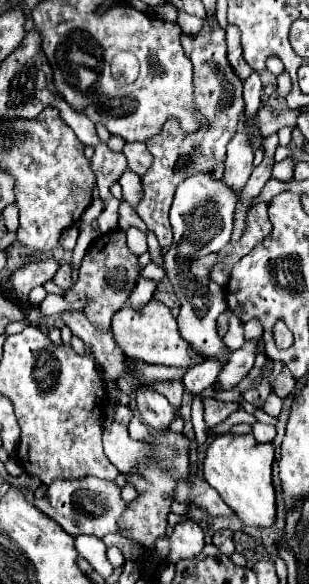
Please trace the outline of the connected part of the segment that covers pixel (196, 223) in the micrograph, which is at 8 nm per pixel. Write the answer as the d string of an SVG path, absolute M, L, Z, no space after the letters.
M207 173L193 175L185 179L177 191L171 205L171 227L173 227L173 243L165 253L165 271L167 279L173 285L175 295L181 301L181 311L177 317L179 333L201 357L227 357L231 349L217 335L217 317L225 311L225 287L217 285L213 279L199 279L191 273L191 263L195 257L205 257L213 251L221 251L233 231L233 211L237 197L225 187L219 179L213 179Z

